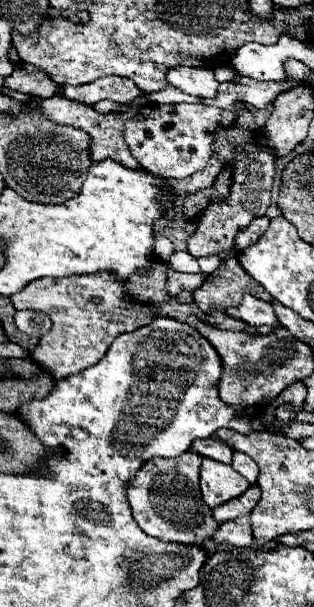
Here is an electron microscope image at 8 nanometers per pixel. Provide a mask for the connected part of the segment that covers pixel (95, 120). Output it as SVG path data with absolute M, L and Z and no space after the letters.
M51 97L51 99L41 99L41 109L43 113L47 115L47 119L59 123L59 125L73 125L73 127L79 127L83 131L87 131L91 137L93 137L93 149L91 149L91 159L97 163L97 161L103 161L103 159L113 159L125 167L139 167L139 163L133 159L133 155L129 153L125 141L123 141L123 125L127 119L131 119L133 115L137 115L137 107L133 103L127 105L127 113L109 113L109 115L99 115L93 107L85 105L85 103L79 103L79 101L71 101L71 99L65 99L65 97Z

